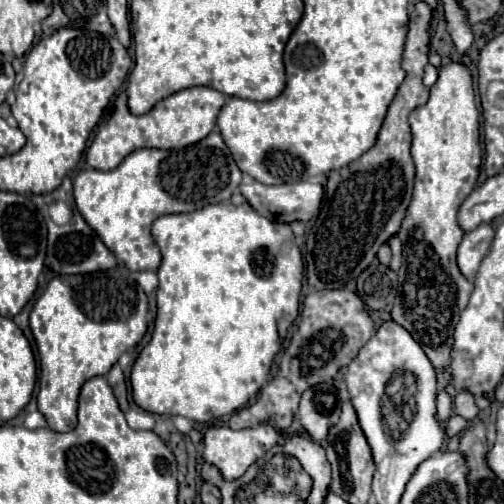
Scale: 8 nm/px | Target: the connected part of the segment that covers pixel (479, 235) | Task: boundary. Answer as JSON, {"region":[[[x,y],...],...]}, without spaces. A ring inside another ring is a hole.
{"region":[[[481,224],[463,236],[465,240],[459,244],[459,250],[457,250],[457,264],[461,274],[469,282],[473,282],[477,274],[477,266],[481,264],[481,258],[485,258],[485,254],[489,252],[489,246],[493,244],[493,234],[495,230],[491,224]]]}

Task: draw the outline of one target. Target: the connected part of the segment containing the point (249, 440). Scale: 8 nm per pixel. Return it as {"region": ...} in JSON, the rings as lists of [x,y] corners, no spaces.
{"region":[[[259,424],[255,428],[245,428],[245,430],[233,430],[229,426],[211,426],[203,438],[203,444],[205,444],[203,458],[205,462],[215,464],[221,470],[225,480],[237,480],[239,476],[245,474],[245,470],[253,462],[263,458],[265,452],[269,452],[277,444],[277,438],[279,438],[279,432],[271,424]]]}

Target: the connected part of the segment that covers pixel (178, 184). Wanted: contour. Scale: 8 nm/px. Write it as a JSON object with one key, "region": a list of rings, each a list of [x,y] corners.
{"region":[[[213,130],[207,138],[183,150],[143,148],[131,152],[115,170],[83,170],[77,174],[73,188],[77,210],[85,222],[89,222],[117,260],[135,272],[161,266],[161,252],[151,236],[151,224],[159,216],[225,202],[239,184],[241,170],[221,134]]]}

